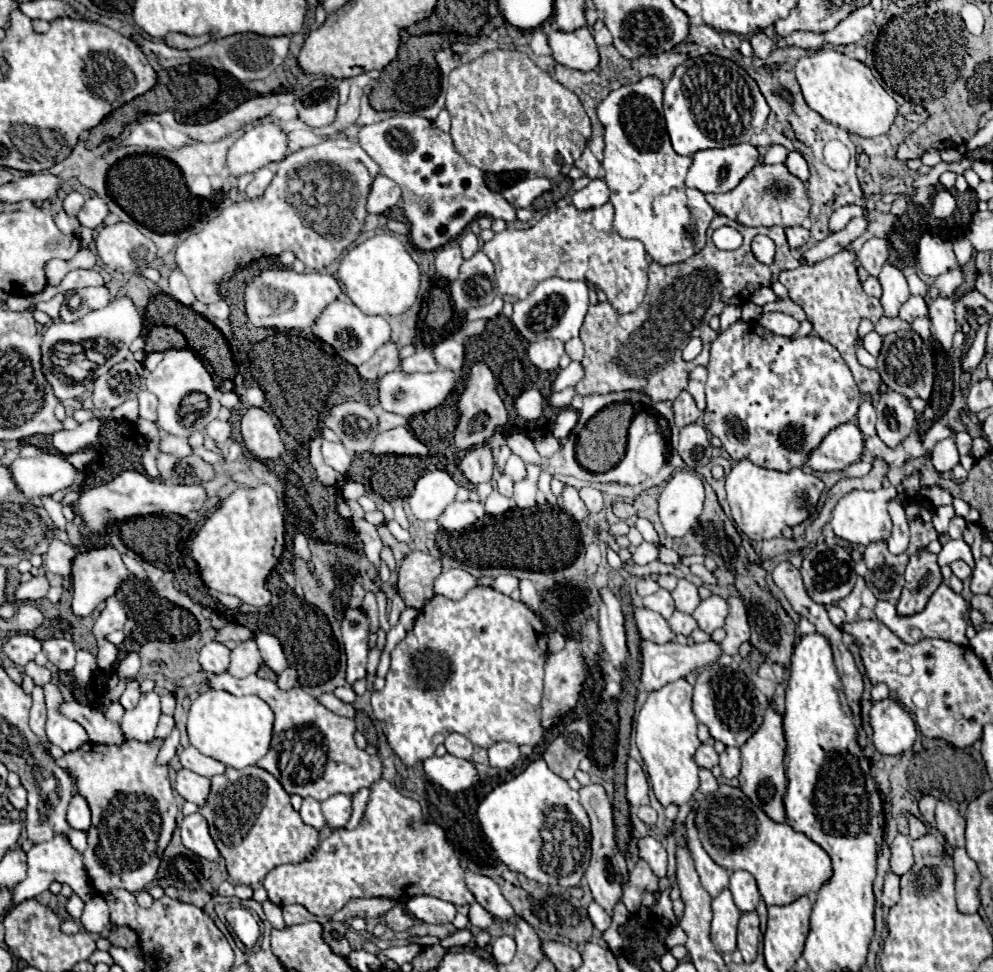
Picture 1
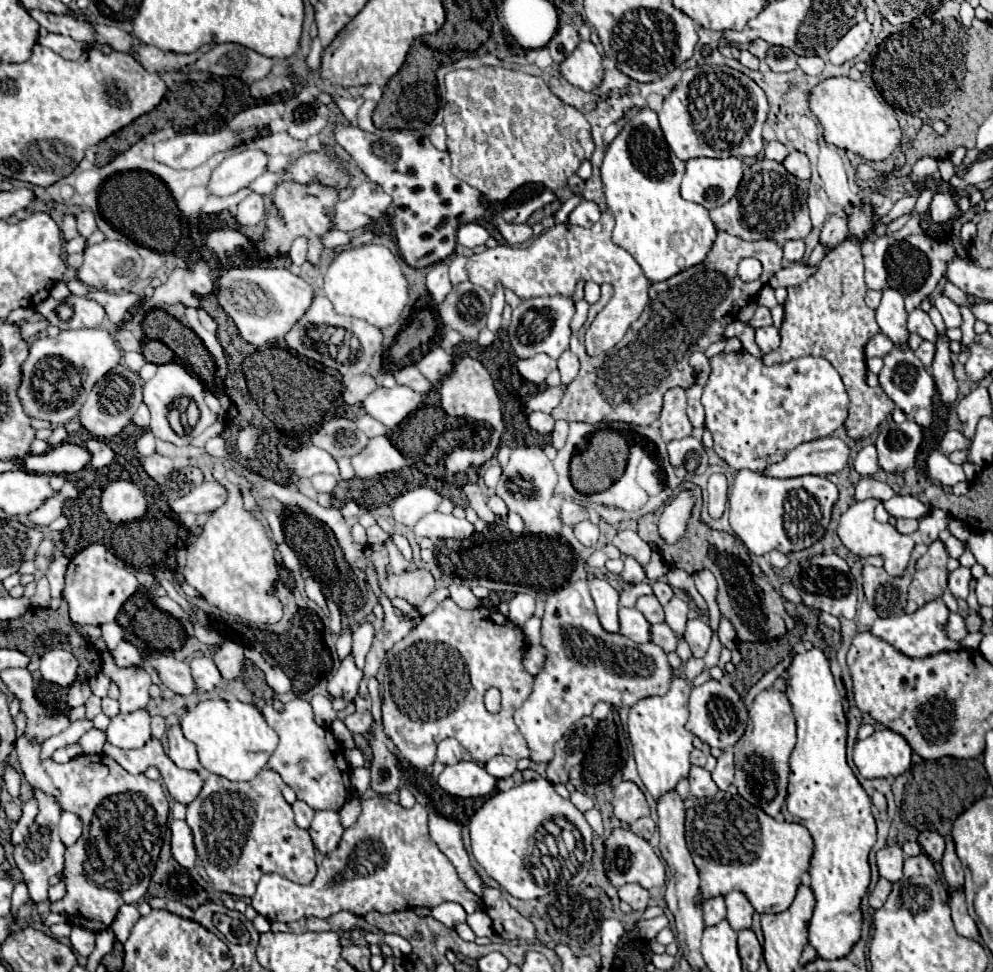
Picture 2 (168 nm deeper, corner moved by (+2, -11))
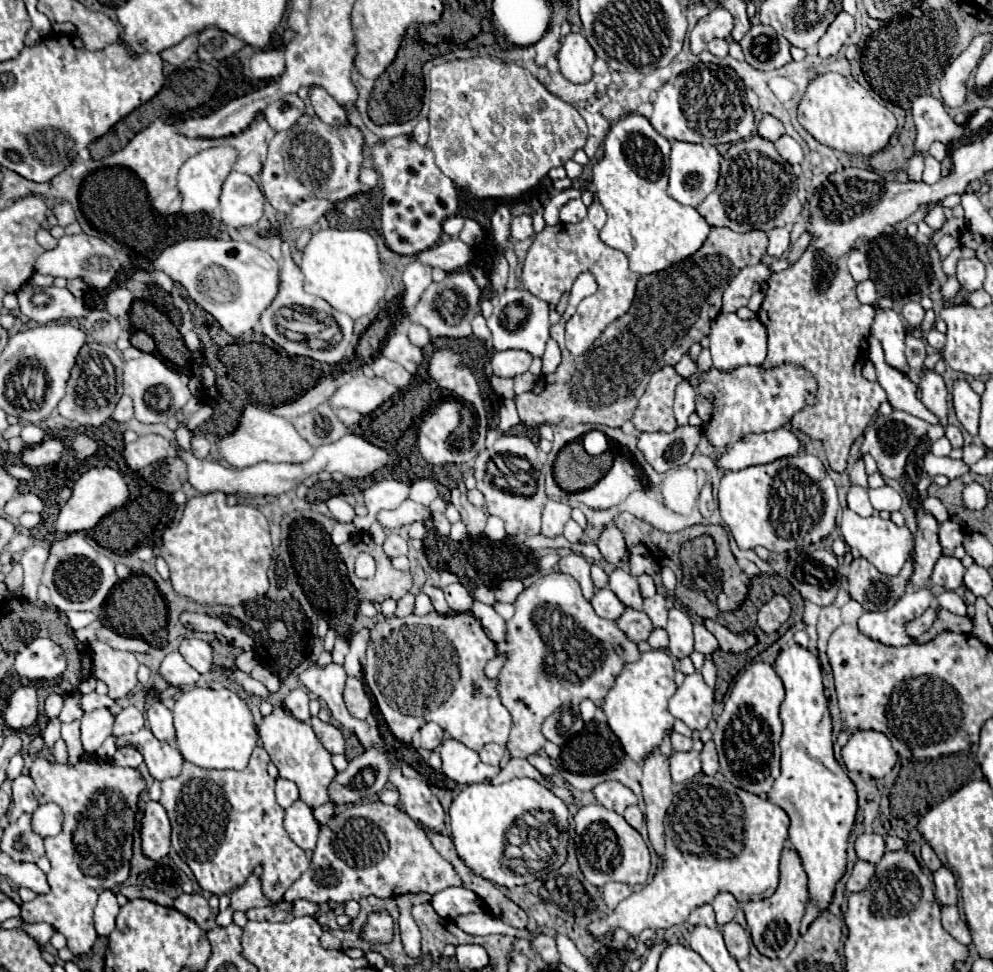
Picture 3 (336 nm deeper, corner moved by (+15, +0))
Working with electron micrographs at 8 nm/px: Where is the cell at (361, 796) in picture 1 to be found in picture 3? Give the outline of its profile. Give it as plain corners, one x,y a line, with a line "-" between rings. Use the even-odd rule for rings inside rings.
323,804
323,806
317,806
313,808
313,816
319,824
327,824
327,820
333,816
333,804

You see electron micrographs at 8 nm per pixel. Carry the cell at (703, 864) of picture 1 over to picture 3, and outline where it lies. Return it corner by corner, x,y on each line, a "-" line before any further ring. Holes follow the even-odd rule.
705,904
705,906
699,906
697,910
693,910
687,922
693,924
693,926
697,926
697,924
705,924
707,928
719,928
717,922
715,922
715,912
713,912
711,904

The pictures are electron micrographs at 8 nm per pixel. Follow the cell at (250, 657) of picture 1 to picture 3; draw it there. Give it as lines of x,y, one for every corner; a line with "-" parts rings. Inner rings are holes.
185,638
179,644
179,654
187,660
187,664
191,664
201,674
213,668
213,648
205,640

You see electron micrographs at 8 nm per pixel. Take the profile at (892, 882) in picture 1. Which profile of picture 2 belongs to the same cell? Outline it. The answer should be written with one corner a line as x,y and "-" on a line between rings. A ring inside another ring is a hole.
880,879
880,881
876,883
876,887
874,887
874,891
872,891
870,897
868,897
868,899
870,899
870,907
872,907
872,909
882,907
882,903
886,903
890,891
892,891
892,883
886,881
886,879

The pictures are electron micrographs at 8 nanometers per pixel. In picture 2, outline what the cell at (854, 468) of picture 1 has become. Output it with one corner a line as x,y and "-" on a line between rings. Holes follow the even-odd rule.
862,477
856,485
856,499
858,501
864,501
864,499
878,499
878,501
888,501
894,497
894,489
884,483
884,481
878,481
874,477

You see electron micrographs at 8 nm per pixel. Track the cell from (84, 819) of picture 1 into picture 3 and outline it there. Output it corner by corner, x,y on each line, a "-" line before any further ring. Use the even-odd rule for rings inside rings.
43,804
39,806
33,814
31,814
31,824
33,830
41,836
57,836
61,832
61,824
63,824
63,812
57,804

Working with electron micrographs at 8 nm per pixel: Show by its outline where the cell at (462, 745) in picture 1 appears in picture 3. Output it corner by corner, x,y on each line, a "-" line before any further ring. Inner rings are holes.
427,722
421,730
419,730
419,740
421,740
421,748
425,750
439,750
441,742
443,742
443,728
437,726
435,722

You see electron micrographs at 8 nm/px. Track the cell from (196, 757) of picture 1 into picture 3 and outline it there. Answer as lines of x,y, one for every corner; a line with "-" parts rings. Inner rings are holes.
153,702
153,704
147,708
147,720
149,720
151,732
153,732
159,740
175,742
173,714
171,714
169,708
165,708
161,702

